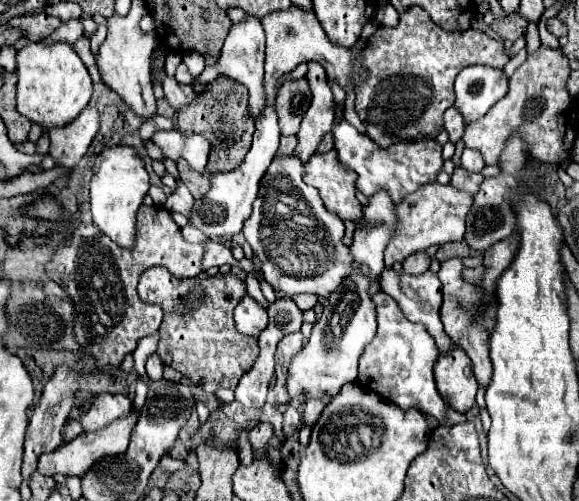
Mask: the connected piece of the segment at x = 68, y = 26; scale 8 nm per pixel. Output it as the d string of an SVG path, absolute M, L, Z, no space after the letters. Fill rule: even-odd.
M71 19L71 21L65 21L59 29L55 29L53 35L45 39L45 43L63 41L63 43L73 45L81 35L83 35L83 19Z

